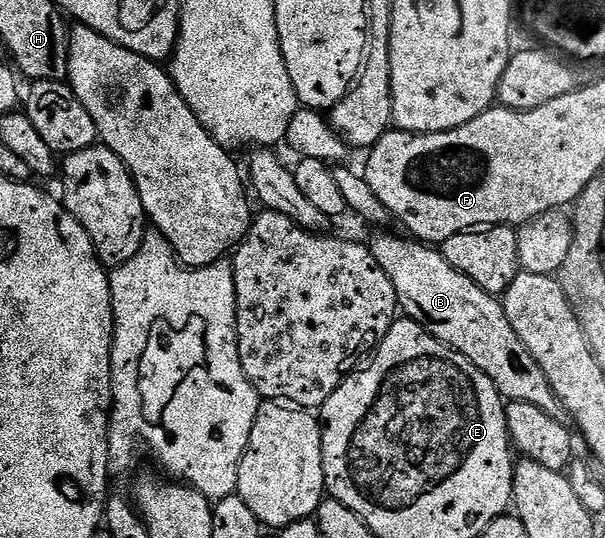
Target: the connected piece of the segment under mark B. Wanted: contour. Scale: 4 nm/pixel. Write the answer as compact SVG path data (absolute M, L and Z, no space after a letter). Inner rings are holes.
M381 229L378 235L373 235L367 239L369 252L379 261L383 273L391 277L391 285L395 285L397 294L397 306L408 318L414 319L423 330L436 337L441 343L448 345L451 350L459 352L460 355L466 355L482 373L488 377L493 384L497 386L497 392L506 400L519 403L530 403L543 413L559 420L566 418L567 412L561 403L561 398L554 393L543 369L531 357L527 345L519 341L515 329L511 329L511 321L507 321L507 313L502 300L496 295L489 295L471 277L463 277L459 269L455 269L448 261L442 257L440 250L436 246L426 245L412 237L406 237L404 234L392 235L391 232Z

